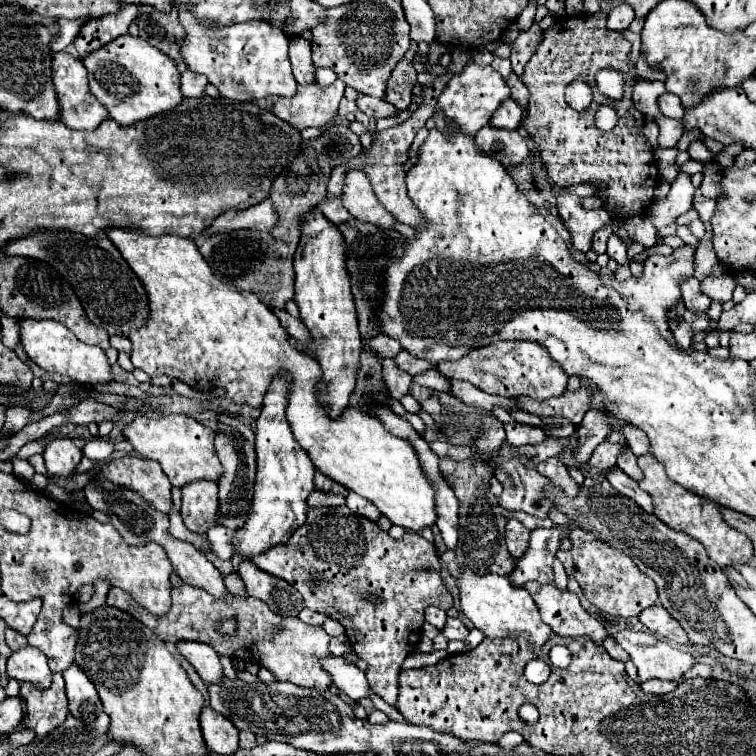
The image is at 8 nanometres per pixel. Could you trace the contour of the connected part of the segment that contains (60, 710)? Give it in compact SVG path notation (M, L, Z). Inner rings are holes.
M60 672L54 674L50 688L34 688L34 684L20 686L20 698L26 700L26 728L36 732L36 738L46 736L50 730L60 726L68 716L68 700L64 692L64 678Z

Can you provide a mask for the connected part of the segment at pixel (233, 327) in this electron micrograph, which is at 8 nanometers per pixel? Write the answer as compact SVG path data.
M106 228L106 234L120 250L128 266L142 280L150 298L150 322L142 330L130 332L128 336L132 342L134 368L140 368L150 376L168 374L176 380L186 382L194 390L224 388L228 398L232 398L236 404L250 406L260 406L270 380L278 372L288 372L292 376L292 390L288 398L286 418L292 426L294 438L298 438L300 446L310 454L314 466L320 472L326 472L326 476L330 476L332 480L344 484L348 490L360 494L362 498L368 498L396 526L402 526L410 532L420 532L436 524L436 488L422 472L418 454L410 440L390 434L378 418L370 418L368 414L354 408L344 410L338 420L330 420L314 394L314 386L322 376L318 362L290 346L286 330L280 326L274 312L264 306L256 294L244 294L238 292L234 286L220 282L212 274L192 238L182 238L178 234L152 238L150 234L136 228Z

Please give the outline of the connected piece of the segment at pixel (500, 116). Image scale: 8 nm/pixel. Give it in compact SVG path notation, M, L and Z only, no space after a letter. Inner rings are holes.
M512 98L504 100L498 112L494 112L494 116L490 118L492 128L504 128L504 130L516 130L520 122L522 122L522 108Z

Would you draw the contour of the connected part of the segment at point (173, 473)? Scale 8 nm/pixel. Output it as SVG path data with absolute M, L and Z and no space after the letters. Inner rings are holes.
M164 414L160 418L136 416L132 422L124 424L122 436L132 444L132 448L150 460L156 460L172 486L184 486L188 482L206 478L218 480L222 474L220 460L214 450L214 430L206 428L198 420L186 414Z

